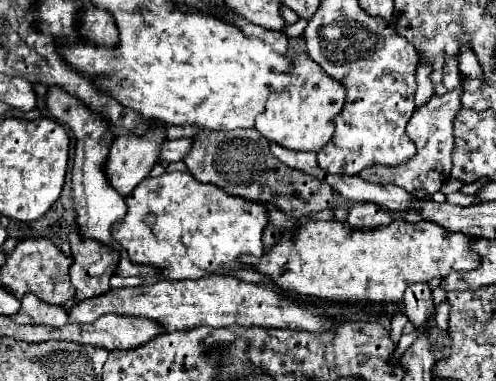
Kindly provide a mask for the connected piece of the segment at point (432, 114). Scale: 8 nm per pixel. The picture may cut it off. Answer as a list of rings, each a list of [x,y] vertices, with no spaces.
[[[447,58],[447,66],[445,66],[445,86],[449,88],[449,92],[445,96],[433,96],[423,108],[415,110],[415,114],[411,116],[405,132],[407,136],[415,142],[417,146],[417,154],[399,164],[399,166],[369,166],[367,170],[363,170],[359,174],[359,178],[363,178],[365,182],[371,184],[395,184],[405,188],[409,194],[413,194],[413,190],[423,188],[429,194],[435,194],[441,190],[443,182],[449,178],[451,172],[451,152],[453,152],[453,118],[455,118],[455,110],[461,106],[459,102],[459,64],[453,58]]]

